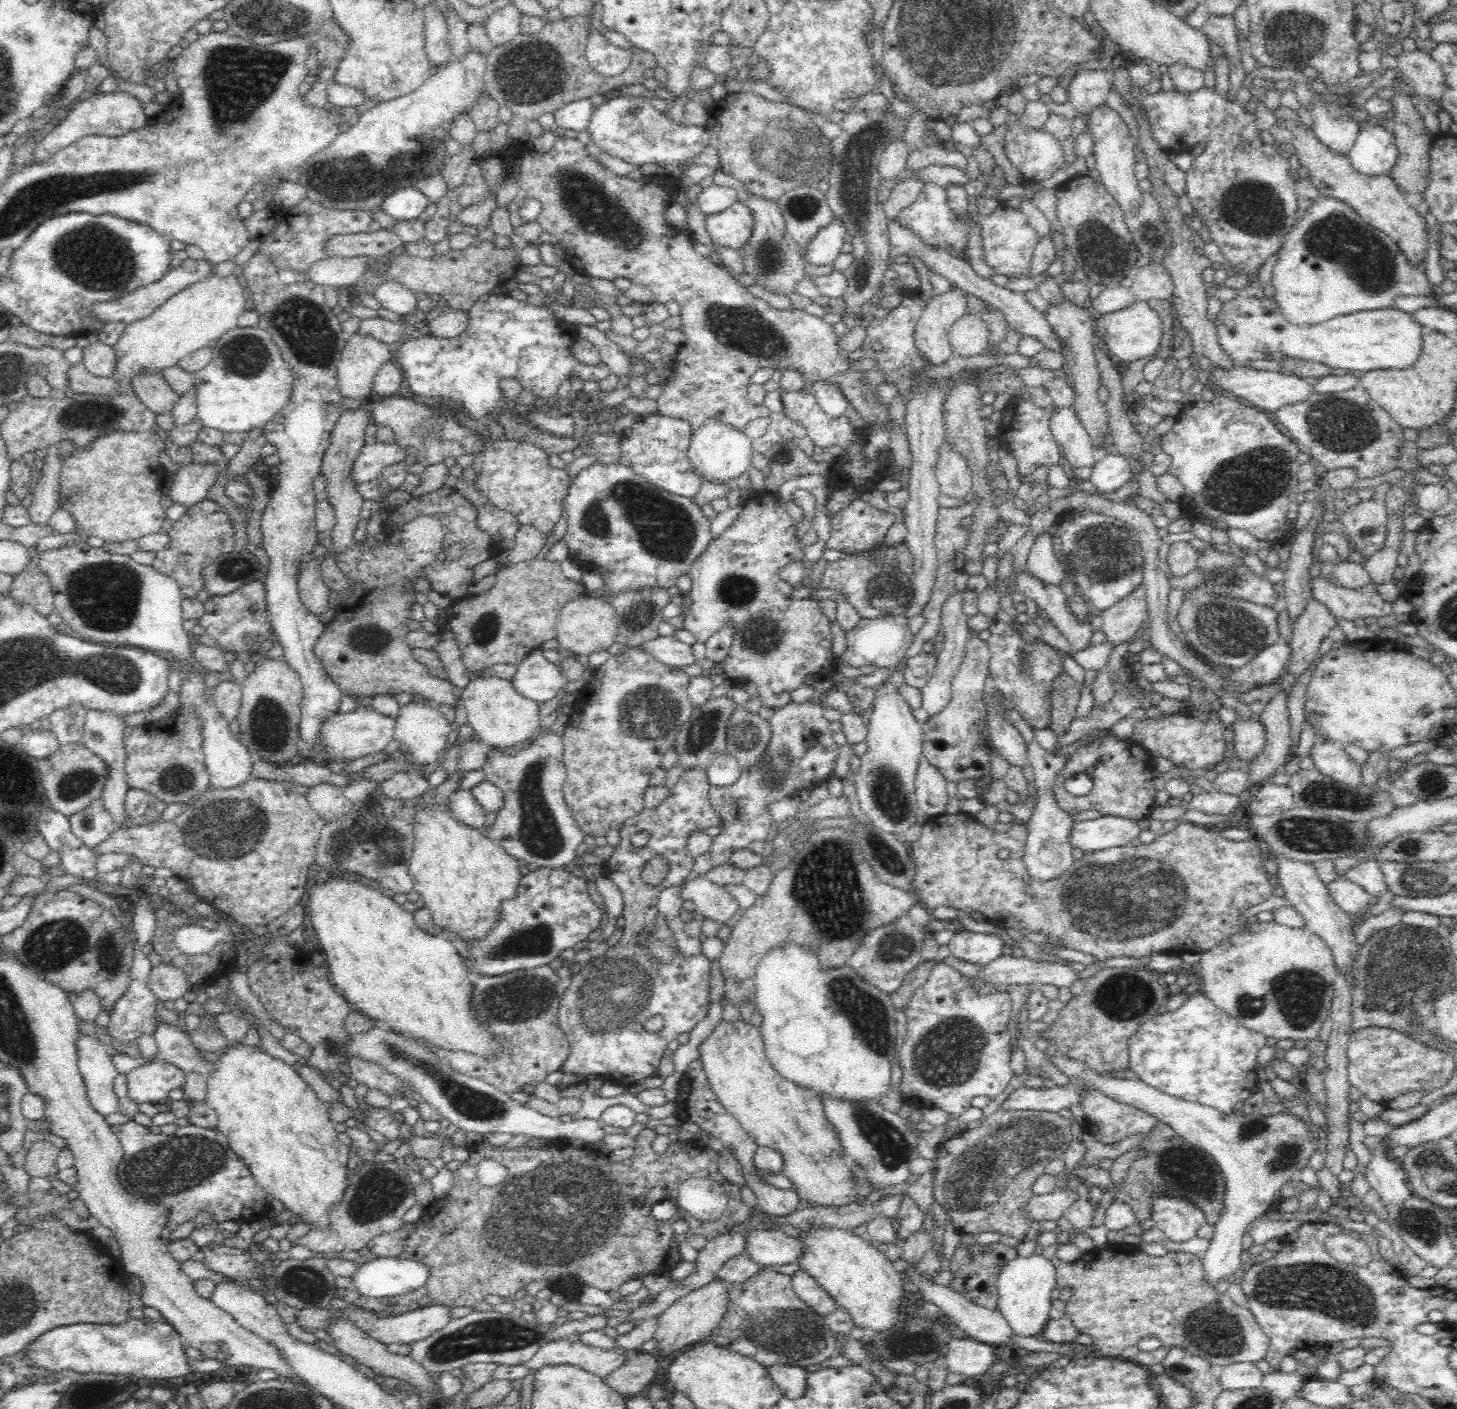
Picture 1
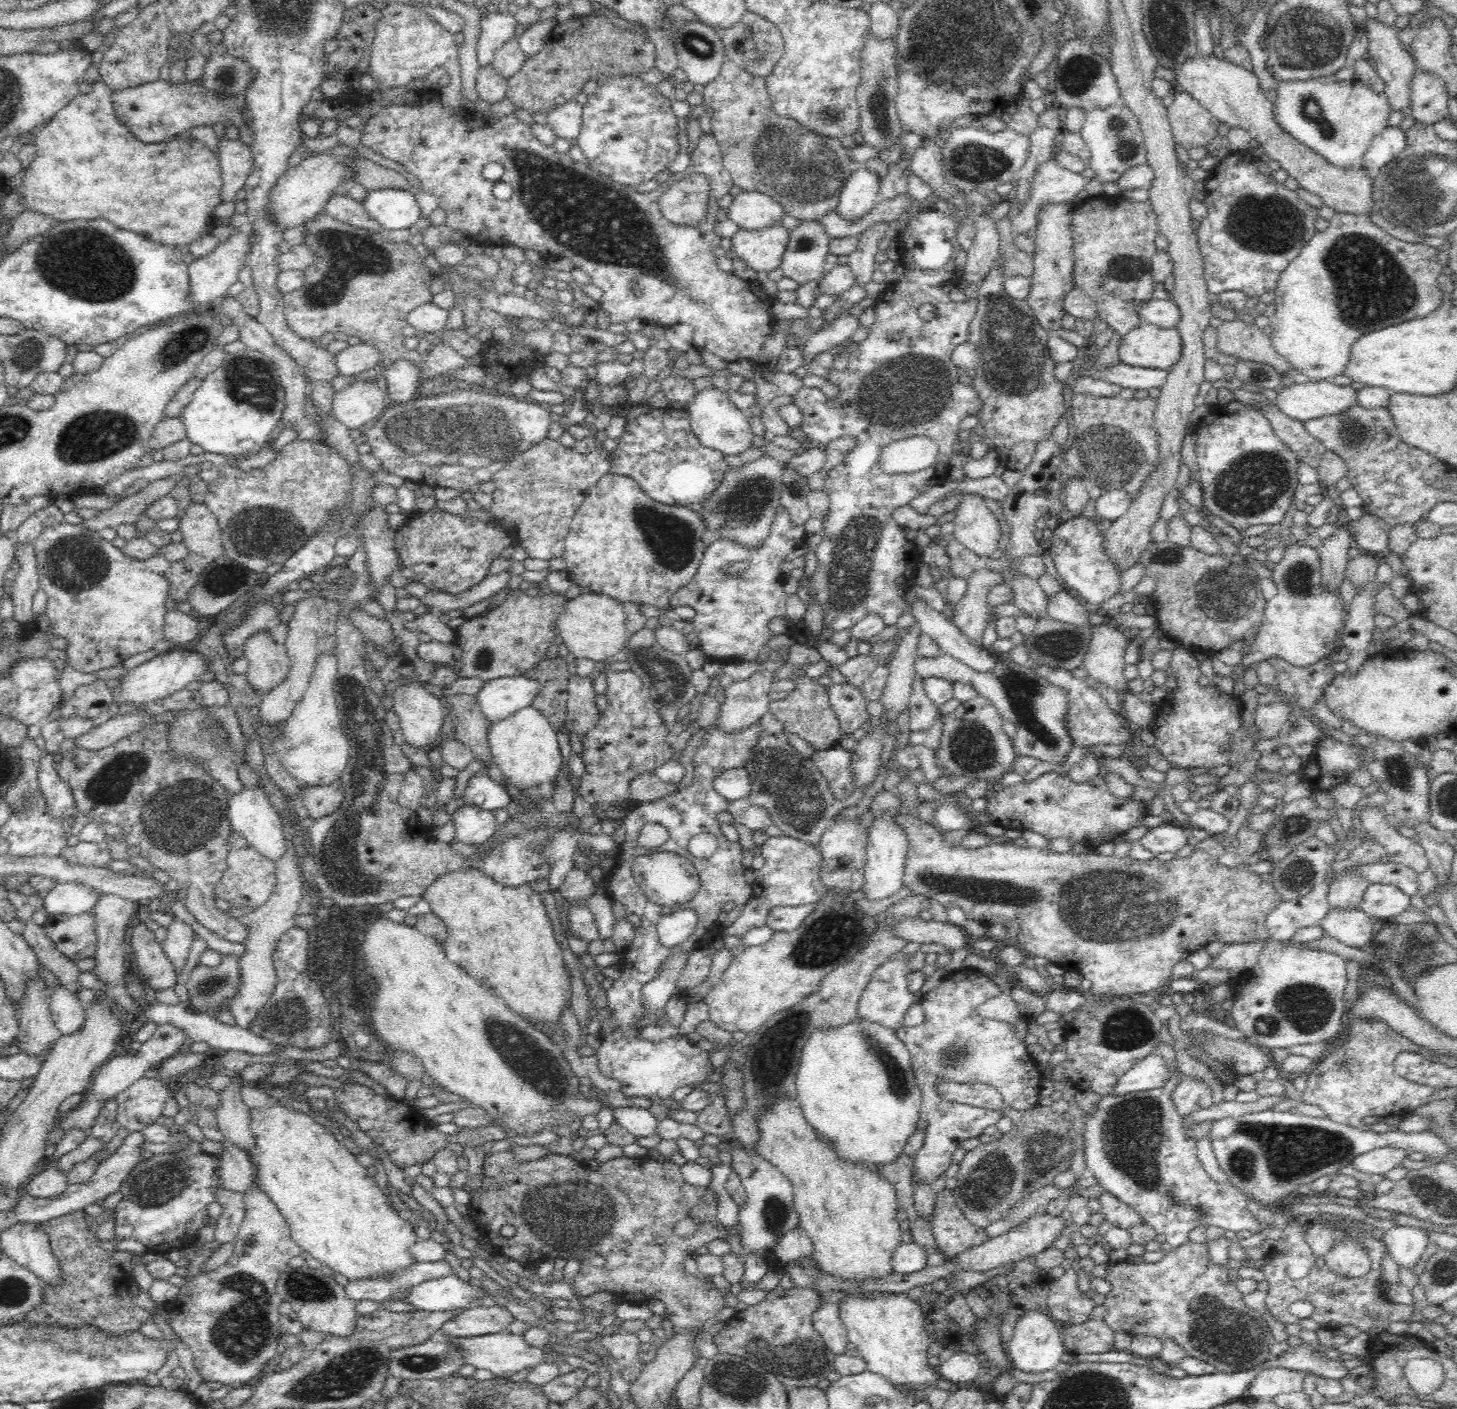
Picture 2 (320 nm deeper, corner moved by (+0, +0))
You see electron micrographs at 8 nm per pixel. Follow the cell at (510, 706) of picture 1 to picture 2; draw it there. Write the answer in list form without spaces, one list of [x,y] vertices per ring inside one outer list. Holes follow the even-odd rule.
[[[527,706],[496,724],[489,725],[487,739],[493,762],[500,768],[507,782],[524,791],[540,788],[540,784],[558,780],[563,754],[558,745],[557,731],[542,713]]]

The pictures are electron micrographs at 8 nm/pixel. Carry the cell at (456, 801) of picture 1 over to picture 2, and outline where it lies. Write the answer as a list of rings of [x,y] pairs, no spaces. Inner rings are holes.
[[[466,805],[452,816],[456,827],[456,841],[469,845],[484,844],[496,834],[499,827],[492,811],[478,807]]]

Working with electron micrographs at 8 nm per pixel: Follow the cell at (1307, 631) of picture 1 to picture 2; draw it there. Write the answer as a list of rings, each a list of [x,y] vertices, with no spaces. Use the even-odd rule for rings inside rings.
[[[1348,525],[1336,527],[1334,535],[1324,541],[1317,551],[1321,560],[1322,582],[1332,590],[1339,590],[1348,564],[1348,550],[1354,546]]]

